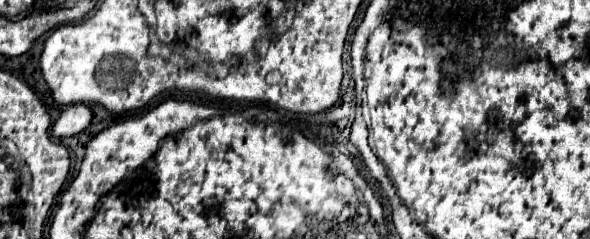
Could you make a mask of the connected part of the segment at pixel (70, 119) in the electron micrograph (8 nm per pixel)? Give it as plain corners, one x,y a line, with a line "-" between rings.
74,104
70,108
66,108
58,120
52,126
52,136
54,138
68,138
74,136
78,132
82,132
92,120
92,112
88,106
84,104

